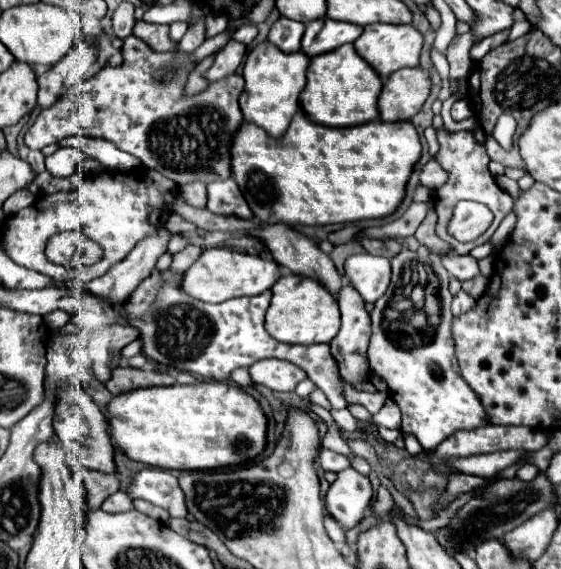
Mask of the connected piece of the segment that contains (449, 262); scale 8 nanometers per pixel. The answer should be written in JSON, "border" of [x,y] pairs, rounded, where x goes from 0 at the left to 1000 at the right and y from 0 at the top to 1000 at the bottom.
{"border":[[[802,445],[802,448],[788,452],[788,462],[791,462],[795,476],[806,487],[813,487],[816,494],[834,494],[834,490],[845,490],[848,483],[856,483],[852,459],[841,448],[813,448],[813,445]]]}

